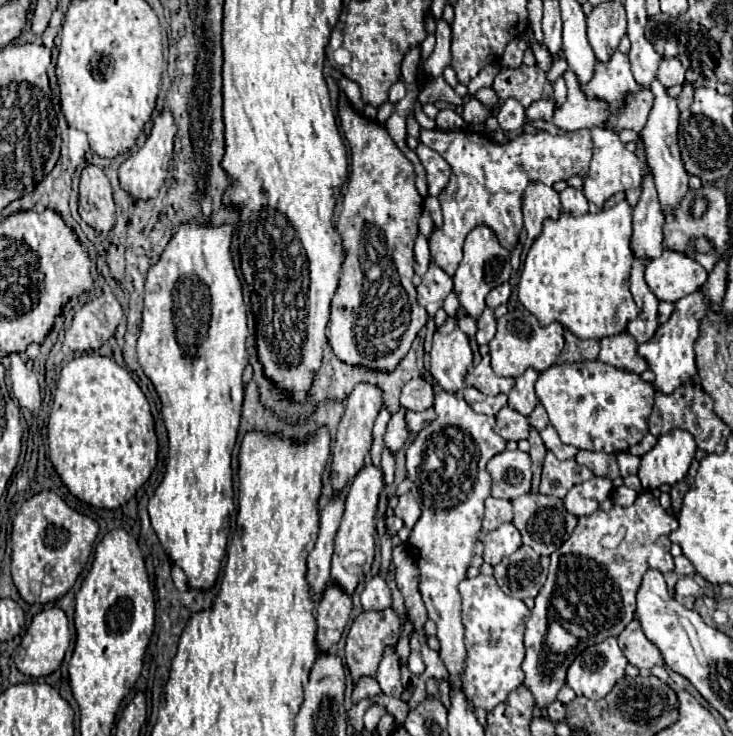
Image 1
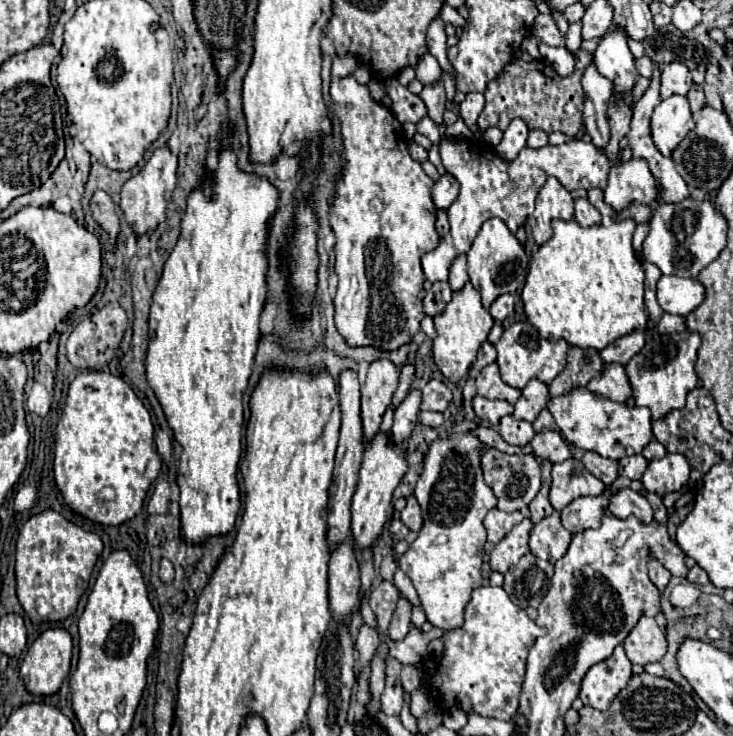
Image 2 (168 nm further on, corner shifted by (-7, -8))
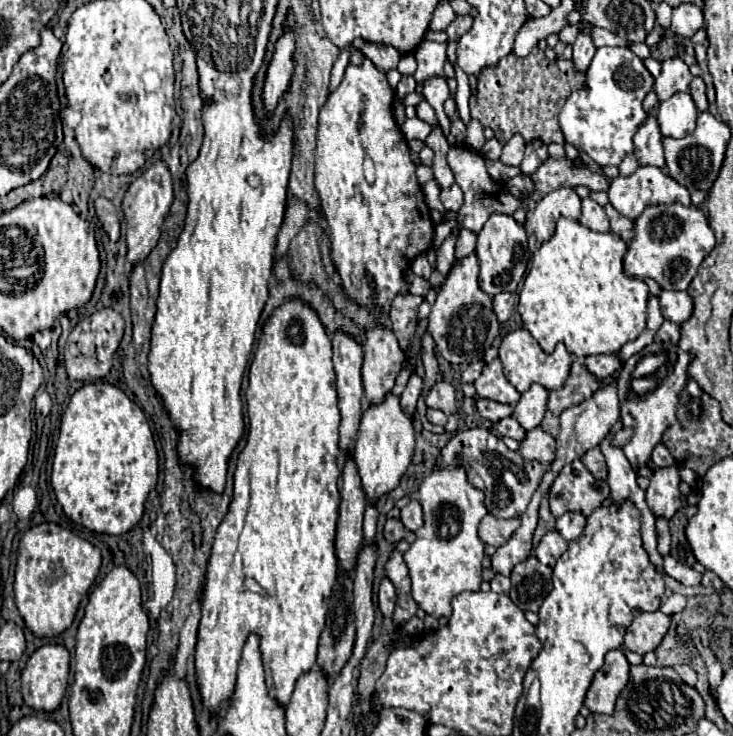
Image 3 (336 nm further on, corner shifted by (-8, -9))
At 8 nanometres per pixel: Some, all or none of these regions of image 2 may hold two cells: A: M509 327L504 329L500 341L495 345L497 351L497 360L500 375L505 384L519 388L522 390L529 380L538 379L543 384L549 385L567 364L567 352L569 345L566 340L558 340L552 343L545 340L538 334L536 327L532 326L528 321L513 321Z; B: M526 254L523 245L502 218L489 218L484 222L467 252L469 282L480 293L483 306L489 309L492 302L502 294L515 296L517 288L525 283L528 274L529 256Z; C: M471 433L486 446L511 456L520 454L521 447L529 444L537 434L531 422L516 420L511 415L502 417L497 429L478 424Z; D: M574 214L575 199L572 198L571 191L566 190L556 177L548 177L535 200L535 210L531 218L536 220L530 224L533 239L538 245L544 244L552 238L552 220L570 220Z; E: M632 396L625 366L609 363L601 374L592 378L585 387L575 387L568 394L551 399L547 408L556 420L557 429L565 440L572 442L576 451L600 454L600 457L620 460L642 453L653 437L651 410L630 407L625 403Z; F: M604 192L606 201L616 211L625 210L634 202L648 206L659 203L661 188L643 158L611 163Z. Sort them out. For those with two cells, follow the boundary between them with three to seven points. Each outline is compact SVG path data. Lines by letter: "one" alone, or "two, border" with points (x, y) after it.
A: one
B: one
C: two, border (497, 428), (498, 433), (505, 441), (520, 447)
D: one
E: two, border (585, 387), (594, 393), (624, 403)
F: one

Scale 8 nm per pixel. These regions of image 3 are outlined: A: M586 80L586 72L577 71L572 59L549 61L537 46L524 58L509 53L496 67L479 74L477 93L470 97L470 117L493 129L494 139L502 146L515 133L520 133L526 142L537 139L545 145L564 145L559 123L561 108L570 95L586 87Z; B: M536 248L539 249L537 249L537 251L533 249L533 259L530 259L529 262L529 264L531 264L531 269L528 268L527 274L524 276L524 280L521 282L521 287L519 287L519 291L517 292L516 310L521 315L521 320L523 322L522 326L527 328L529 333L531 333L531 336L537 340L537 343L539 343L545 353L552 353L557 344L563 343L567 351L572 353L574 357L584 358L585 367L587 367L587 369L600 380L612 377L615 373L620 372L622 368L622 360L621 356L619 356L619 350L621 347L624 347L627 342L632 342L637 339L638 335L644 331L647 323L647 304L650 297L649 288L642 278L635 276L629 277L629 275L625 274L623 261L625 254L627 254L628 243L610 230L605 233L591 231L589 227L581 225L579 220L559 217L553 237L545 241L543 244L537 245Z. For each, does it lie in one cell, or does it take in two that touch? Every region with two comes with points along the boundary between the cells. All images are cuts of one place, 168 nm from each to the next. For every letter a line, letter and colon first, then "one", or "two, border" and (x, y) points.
A: one
B: two, border (618, 352), (592, 354), (584, 358)

